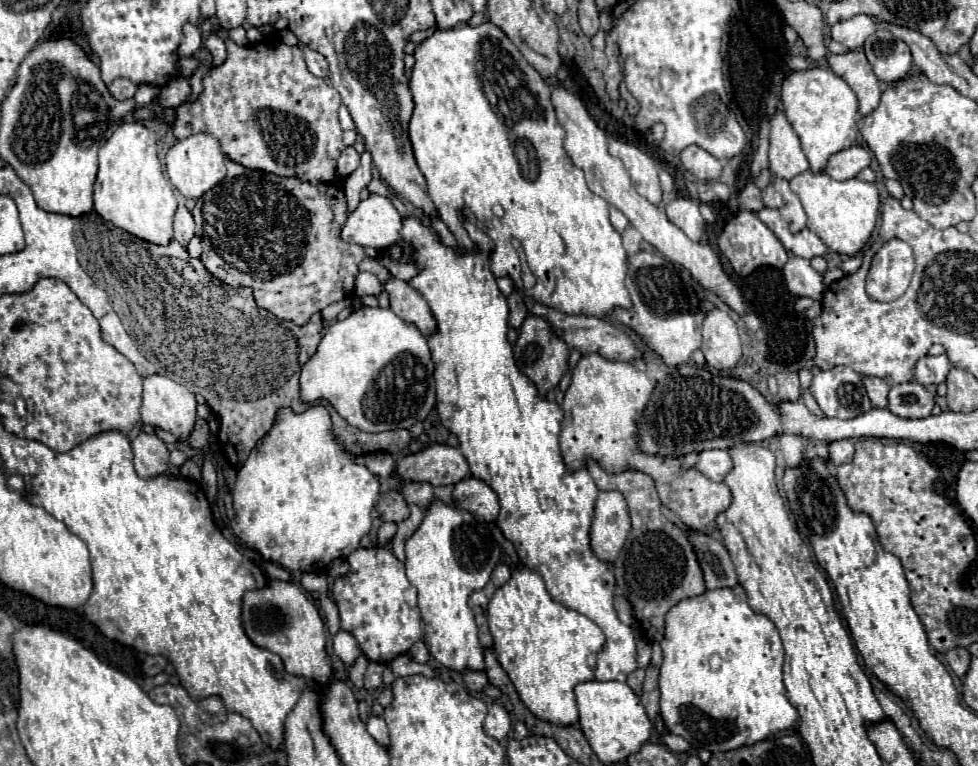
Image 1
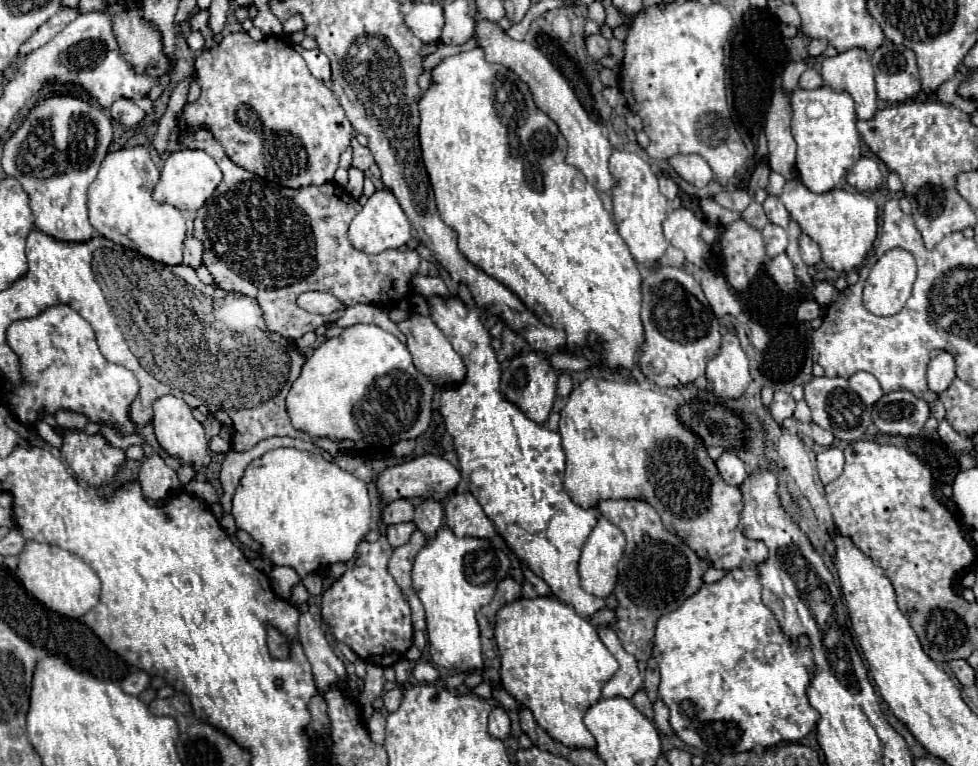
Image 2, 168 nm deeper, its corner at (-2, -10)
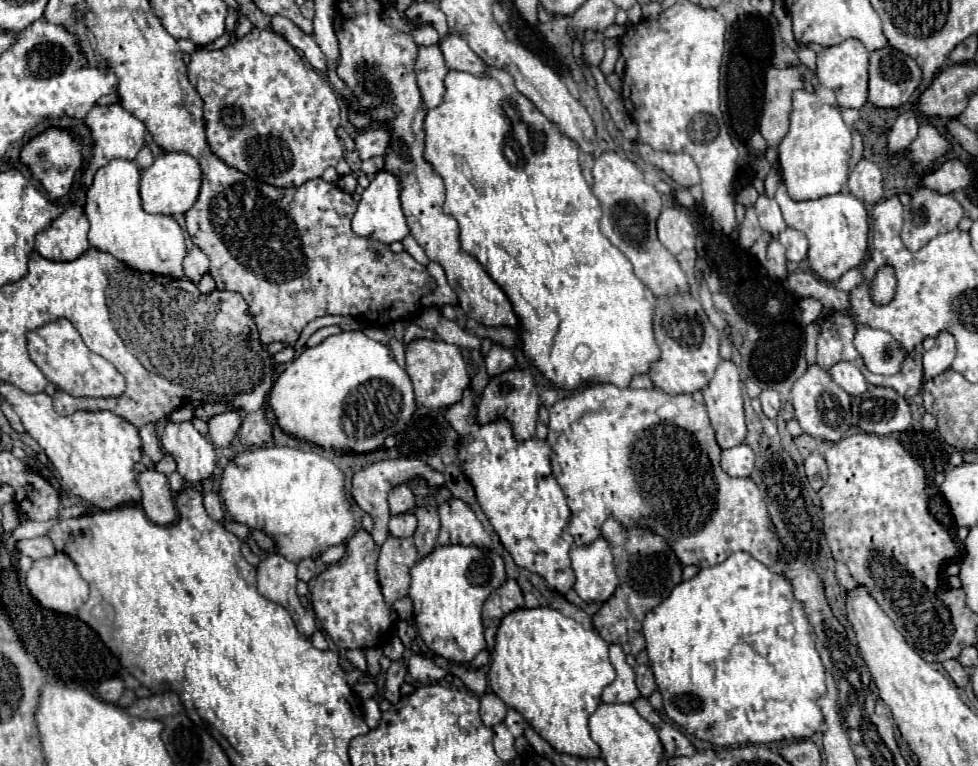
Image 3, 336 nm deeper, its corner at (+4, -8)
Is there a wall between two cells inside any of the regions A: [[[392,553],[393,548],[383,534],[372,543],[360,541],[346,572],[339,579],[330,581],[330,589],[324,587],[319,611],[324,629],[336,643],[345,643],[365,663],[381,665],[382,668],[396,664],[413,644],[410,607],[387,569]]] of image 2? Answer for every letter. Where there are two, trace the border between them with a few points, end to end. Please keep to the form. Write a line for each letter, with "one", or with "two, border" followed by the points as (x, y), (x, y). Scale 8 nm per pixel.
A: one

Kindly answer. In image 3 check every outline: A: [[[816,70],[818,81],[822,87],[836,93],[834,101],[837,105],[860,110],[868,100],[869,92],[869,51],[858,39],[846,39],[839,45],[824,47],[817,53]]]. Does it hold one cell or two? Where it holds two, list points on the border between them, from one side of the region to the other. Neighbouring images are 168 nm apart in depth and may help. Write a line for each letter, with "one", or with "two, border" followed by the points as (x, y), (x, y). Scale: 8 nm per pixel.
A: one

